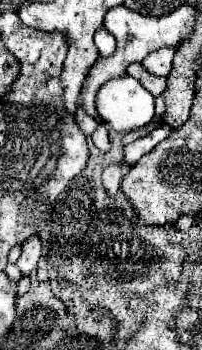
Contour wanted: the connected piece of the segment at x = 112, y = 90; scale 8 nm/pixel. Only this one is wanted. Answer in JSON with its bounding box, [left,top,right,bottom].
[95,74,155,132]

